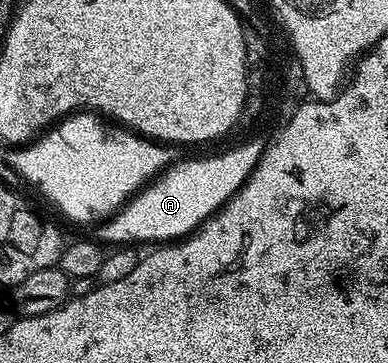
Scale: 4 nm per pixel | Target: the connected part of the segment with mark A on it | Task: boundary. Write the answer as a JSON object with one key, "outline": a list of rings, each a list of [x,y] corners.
{"outline":[[[253,138],[248,144],[236,143],[237,151],[223,158],[204,155],[203,160],[180,159],[136,192],[118,212],[102,221],[98,225],[98,239],[104,245],[111,244],[107,246],[140,246],[146,240],[174,242],[196,231],[251,177],[261,158],[262,141]]]}

